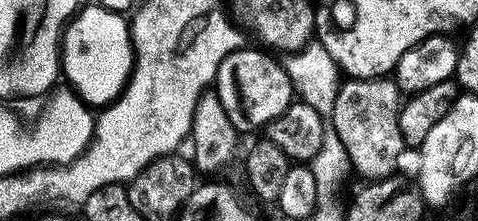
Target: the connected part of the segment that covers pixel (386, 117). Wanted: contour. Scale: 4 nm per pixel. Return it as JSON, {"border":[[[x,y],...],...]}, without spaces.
{"border":[[[349,78],[338,87],[337,97],[333,106],[331,117],[331,132],[343,142],[343,150],[347,150],[347,158],[354,173],[366,176],[369,182],[381,182],[397,168],[401,155],[407,152],[403,142],[403,134],[399,130],[398,115],[401,112],[403,93],[397,87],[397,81],[393,78],[374,78],[371,80],[359,80]]]}

